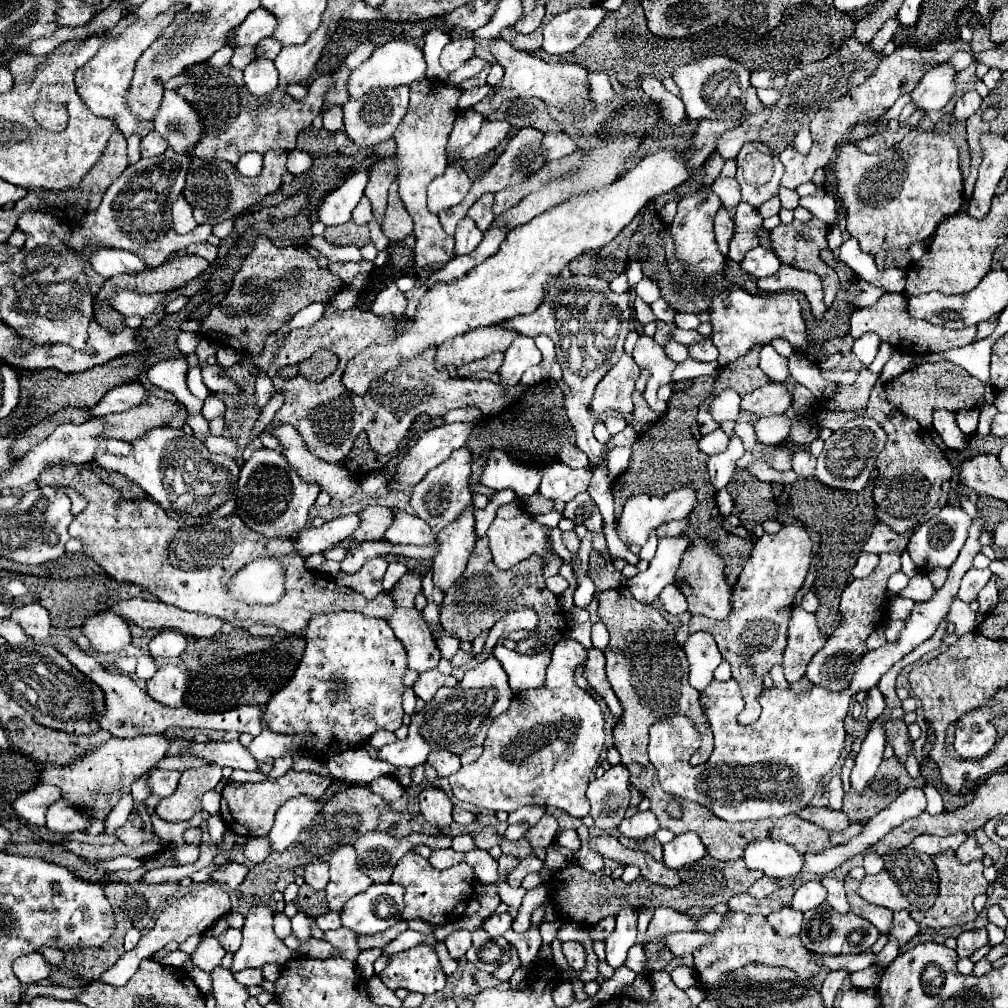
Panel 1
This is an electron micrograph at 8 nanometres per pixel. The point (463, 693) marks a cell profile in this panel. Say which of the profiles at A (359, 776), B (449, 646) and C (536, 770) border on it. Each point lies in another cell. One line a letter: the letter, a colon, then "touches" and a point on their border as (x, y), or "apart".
A: touches (387, 761)
B: apart
C: touches (496, 717)

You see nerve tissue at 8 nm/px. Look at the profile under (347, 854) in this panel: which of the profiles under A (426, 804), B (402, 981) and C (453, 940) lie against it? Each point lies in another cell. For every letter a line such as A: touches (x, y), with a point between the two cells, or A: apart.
A: apart
B: apart
C: apart

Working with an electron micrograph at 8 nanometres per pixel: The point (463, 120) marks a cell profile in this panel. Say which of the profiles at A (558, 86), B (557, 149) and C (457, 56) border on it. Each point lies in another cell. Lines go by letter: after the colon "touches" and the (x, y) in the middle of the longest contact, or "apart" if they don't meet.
A: touches (479, 112)
B: apart
C: apart

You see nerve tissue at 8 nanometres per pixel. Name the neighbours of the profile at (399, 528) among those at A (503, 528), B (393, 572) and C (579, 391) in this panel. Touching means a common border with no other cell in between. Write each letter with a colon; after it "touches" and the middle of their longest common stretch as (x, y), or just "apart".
A: apart
B: apart
C: apart

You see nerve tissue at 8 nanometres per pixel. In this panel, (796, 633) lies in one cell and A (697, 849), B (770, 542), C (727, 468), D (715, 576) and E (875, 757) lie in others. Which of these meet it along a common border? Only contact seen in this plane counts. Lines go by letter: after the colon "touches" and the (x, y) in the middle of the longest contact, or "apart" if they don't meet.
A: apart
B: touches (787, 635)
C: apart
D: apart
E: apart

